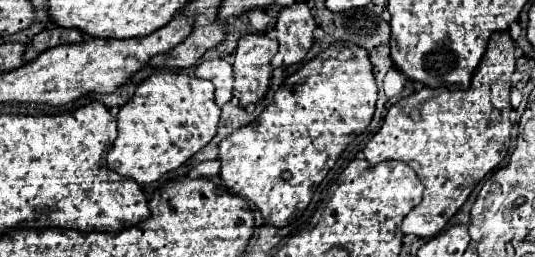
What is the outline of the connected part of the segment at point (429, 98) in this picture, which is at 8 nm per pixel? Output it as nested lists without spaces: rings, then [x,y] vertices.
[[[493,33],[487,43],[487,51],[481,57],[481,63],[471,79],[469,89],[429,89],[424,86],[421,91],[397,101],[391,105],[391,109],[385,115],[383,127],[379,133],[373,135],[373,139],[365,145],[363,153],[365,159],[371,165],[379,165],[383,161],[403,161],[407,163],[417,177],[425,185],[425,197],[423,201],[411,209],[411,213],[403,219],[401,231],[413,233],[417,237],[435,237],[443,231],[443,227],[449,223],[449,219],[459,211],[459,207],[467,201],[473,187],[489,173],[493,171],[507,155],[509,141],[511,141],[511,127],[513,123],[509,119],[511,115],[511,103],[509,103],[509,91],[511,91],[511,76],[515,71],[515,43],[509,37],[509,33]]]

